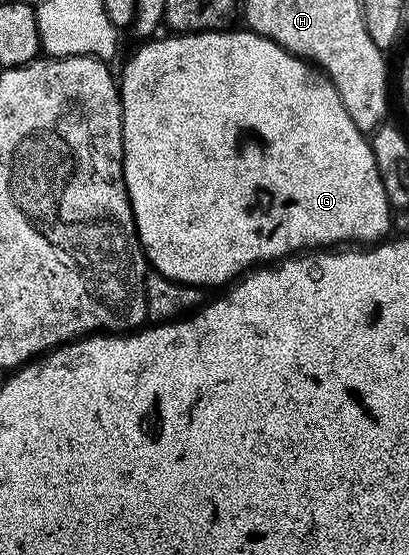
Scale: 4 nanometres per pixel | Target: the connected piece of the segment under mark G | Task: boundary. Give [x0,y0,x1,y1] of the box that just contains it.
[120,29,392,288]

